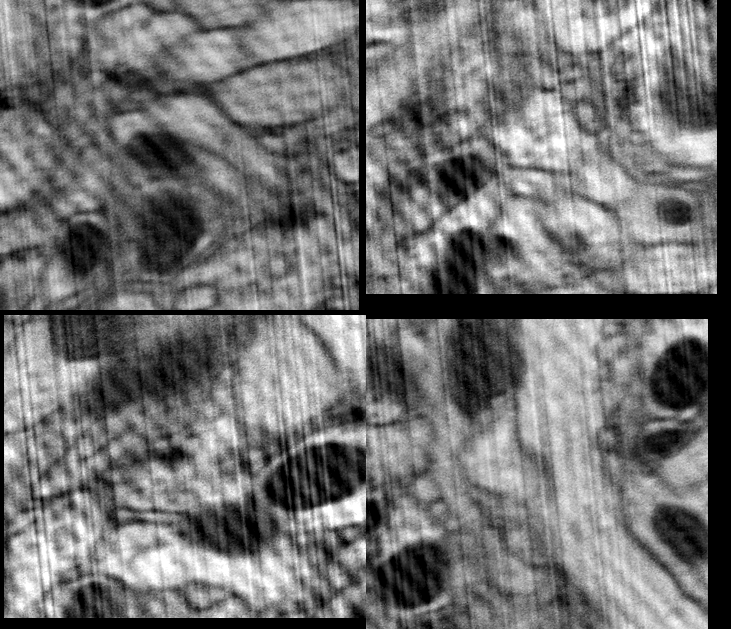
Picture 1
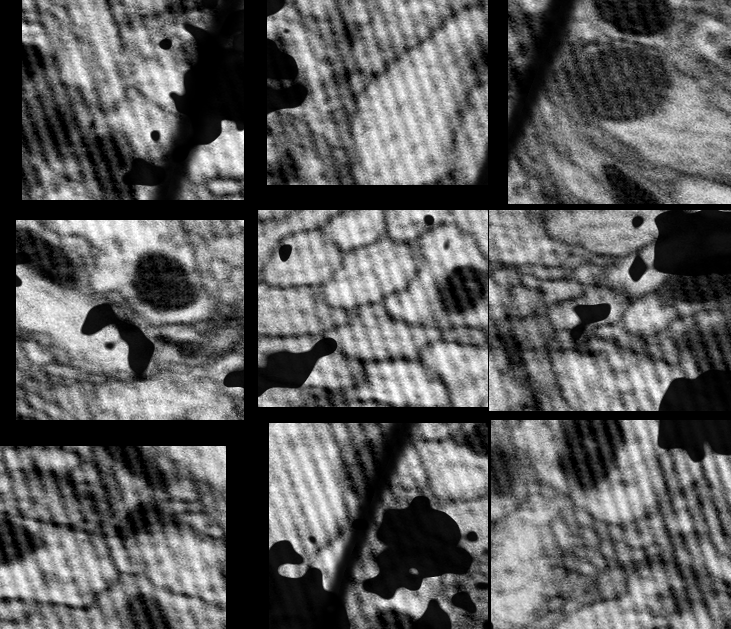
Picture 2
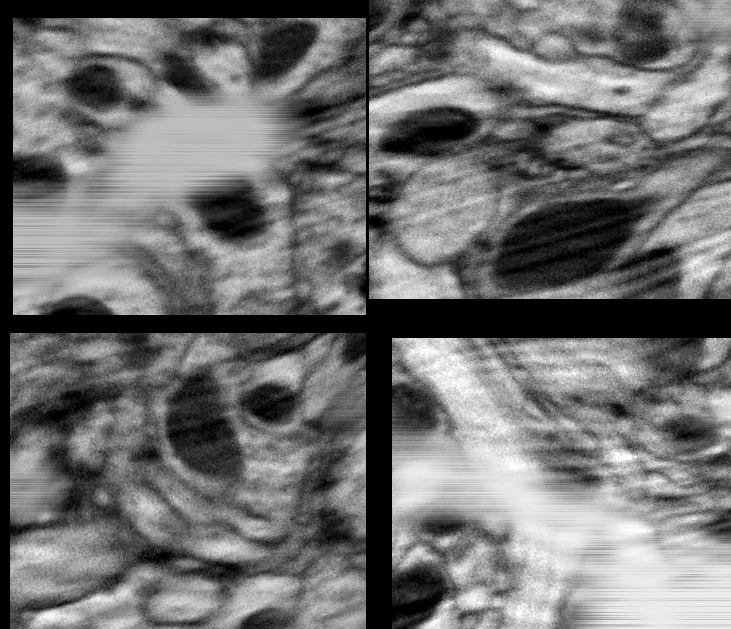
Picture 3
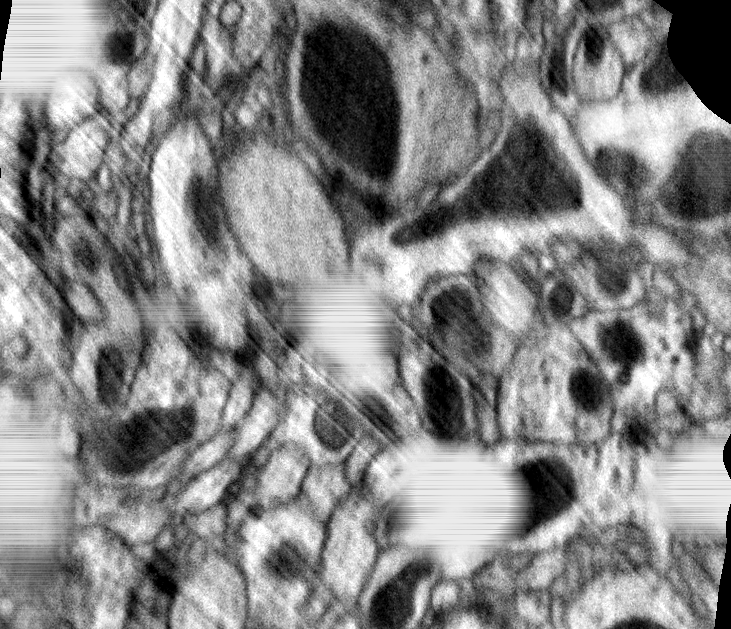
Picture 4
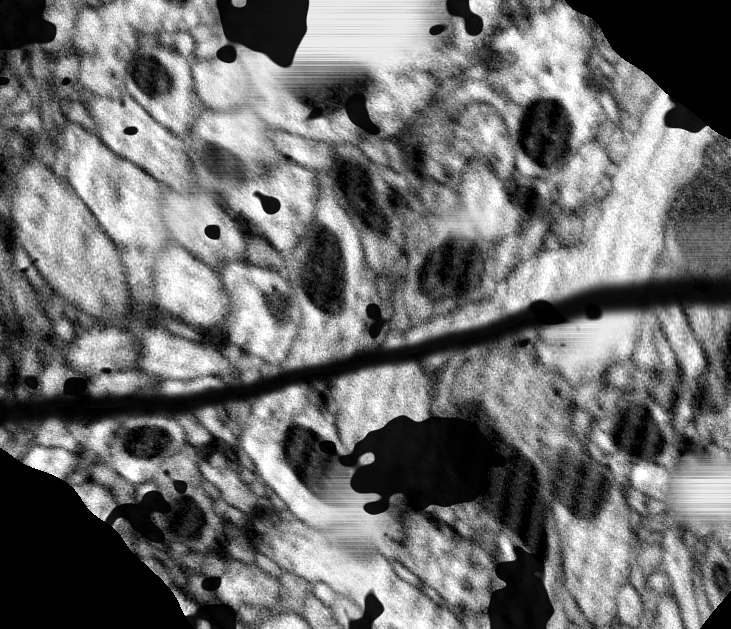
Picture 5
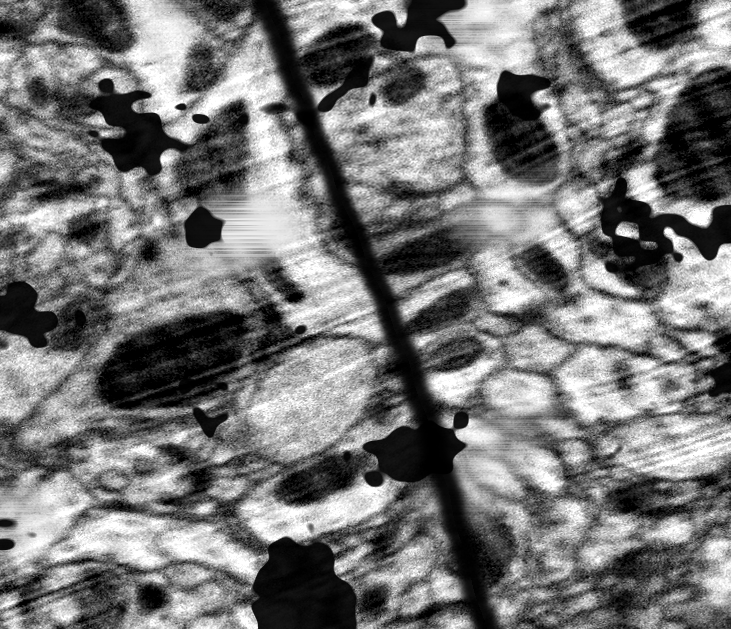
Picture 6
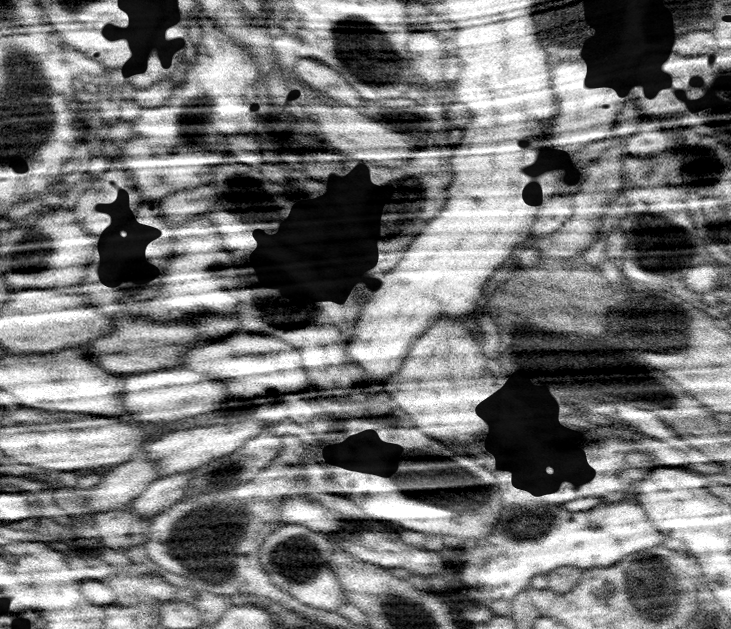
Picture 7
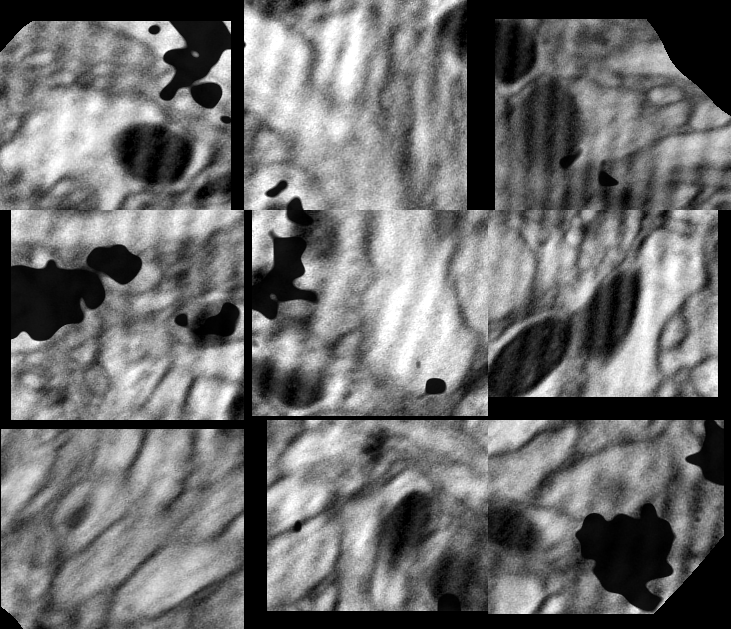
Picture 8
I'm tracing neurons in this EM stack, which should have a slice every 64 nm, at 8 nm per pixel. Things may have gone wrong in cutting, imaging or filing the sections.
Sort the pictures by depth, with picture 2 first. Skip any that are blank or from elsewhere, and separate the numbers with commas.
2, 8, 1, 7, 5, 3, 6, 4

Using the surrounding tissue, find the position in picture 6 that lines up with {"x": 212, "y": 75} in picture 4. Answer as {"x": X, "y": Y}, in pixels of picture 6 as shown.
{"x": 181, "y": 492}

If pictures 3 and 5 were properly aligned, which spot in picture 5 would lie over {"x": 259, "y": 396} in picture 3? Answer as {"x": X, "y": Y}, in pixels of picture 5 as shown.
{"x": 129, "y": 439}

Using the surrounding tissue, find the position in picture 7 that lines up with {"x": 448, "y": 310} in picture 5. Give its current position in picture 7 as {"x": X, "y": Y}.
{"x": 416, "y": 234}

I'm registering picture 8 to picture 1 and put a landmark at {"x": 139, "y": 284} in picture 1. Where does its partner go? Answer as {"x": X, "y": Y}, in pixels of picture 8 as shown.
{"x": 491, "y": 594}

